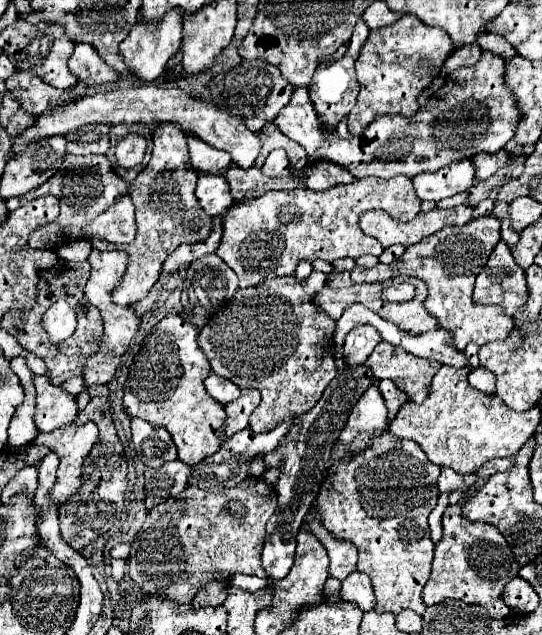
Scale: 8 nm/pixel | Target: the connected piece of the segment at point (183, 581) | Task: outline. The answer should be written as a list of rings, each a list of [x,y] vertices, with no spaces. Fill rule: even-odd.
[[[246,477],[240,481],[236,487],[230,489],[200,489],[196,485],[190,485],[180,493],[180,497],[172,497],[160,505],[156,505],[142,529],[138,531],[138,537],[132,543],[130,559],[128,559],[128,575],[132,581],[142,589],[146,595],[166,595],[172,597],[172,601],[180,603],[190,603],[196,591],[212,579],[228,581],[230,575],[234,573],[244,573],[244,575],[256,575],[256,577],[268,577],[260,565],[260,551],[264,545],[264,535],[266,535],[266,521],[270,515],[276,511],[276,489],[262,481],[262,477]],[[238,501],[244,505],[246,515],[244,517],[234,517],[226,509],[226,503]]]

